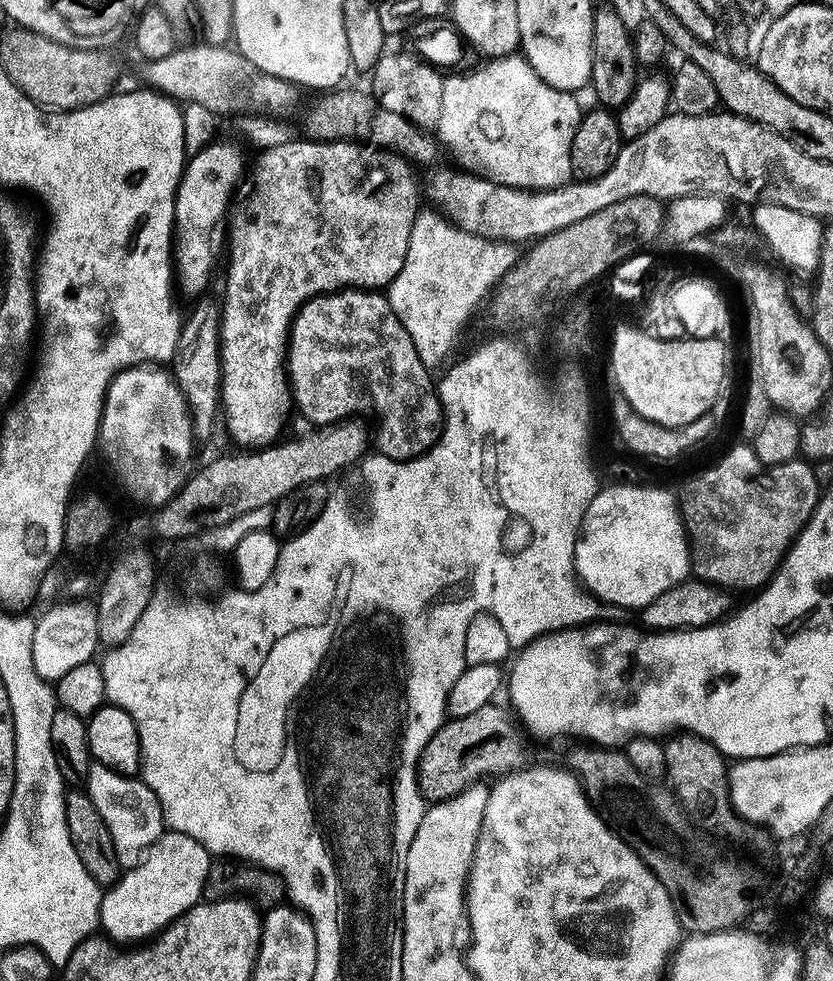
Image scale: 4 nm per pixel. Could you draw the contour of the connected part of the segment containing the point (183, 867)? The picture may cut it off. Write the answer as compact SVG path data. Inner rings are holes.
M171 830L151 849L137 868L127 869L115 884L105 891L100 910L100 928L116 928L120 920L128 928L120 928L115 941L128 946L131 940L148 942L165 932L185 914L204 900L204 887L212 869L214 857L197 840Z

